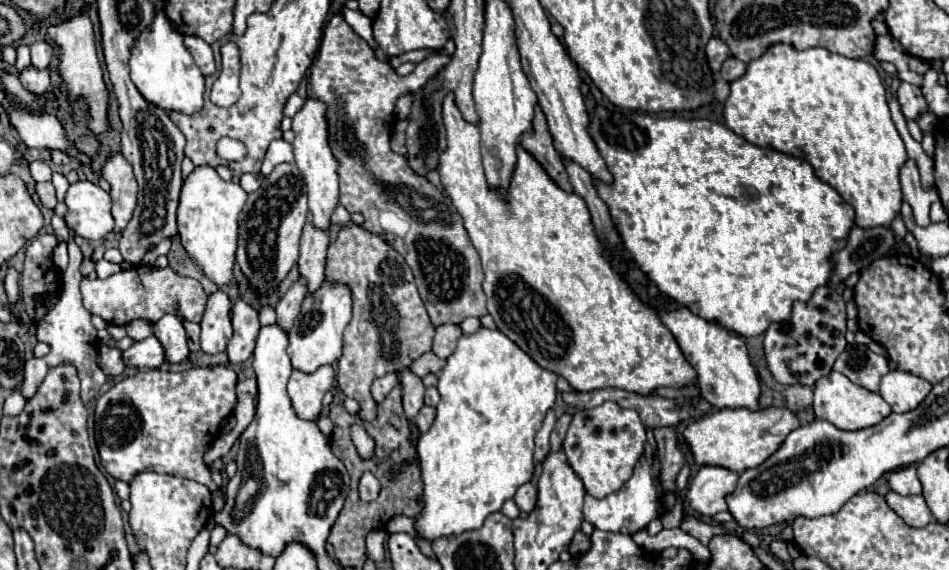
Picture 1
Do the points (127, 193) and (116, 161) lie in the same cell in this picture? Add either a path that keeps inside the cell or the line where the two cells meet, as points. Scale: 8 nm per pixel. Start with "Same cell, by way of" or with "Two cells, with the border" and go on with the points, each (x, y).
Same cell, by way of (126, 177)

